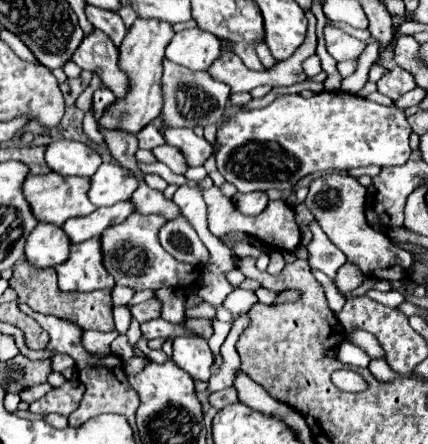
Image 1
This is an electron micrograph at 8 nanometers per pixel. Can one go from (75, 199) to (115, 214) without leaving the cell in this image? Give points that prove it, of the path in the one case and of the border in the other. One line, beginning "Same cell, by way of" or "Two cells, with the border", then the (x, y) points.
Two cells, with the border (62, 227), (69, 219), (72, 219), (73, 217), (87, 216), (88, 214), (94, 212), (94, 210), (97, 210), (97, 207)

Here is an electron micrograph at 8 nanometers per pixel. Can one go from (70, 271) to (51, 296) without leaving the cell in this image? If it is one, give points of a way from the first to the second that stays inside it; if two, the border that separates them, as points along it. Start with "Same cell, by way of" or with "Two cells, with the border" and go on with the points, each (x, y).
Two cells, with the border (55, 267), (57, 272), (57, 287), (62, 292), (91, 292), (101, 290), (104, 288), (111, 289)

